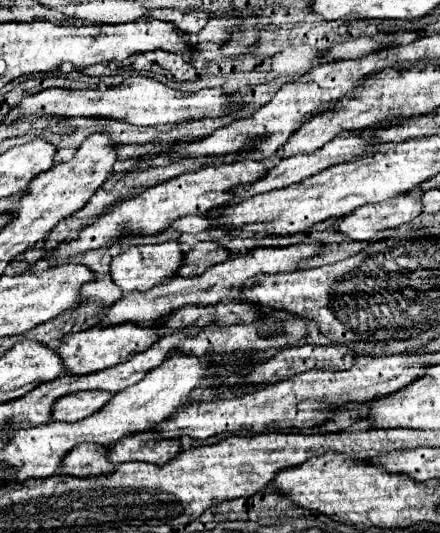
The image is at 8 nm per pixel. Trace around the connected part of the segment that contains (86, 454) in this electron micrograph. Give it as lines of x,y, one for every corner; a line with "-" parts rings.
79,444
63,458
61,472
69,476
93,476
93,474
107,474
113,472
115,466
107,458
109,446
101,444

